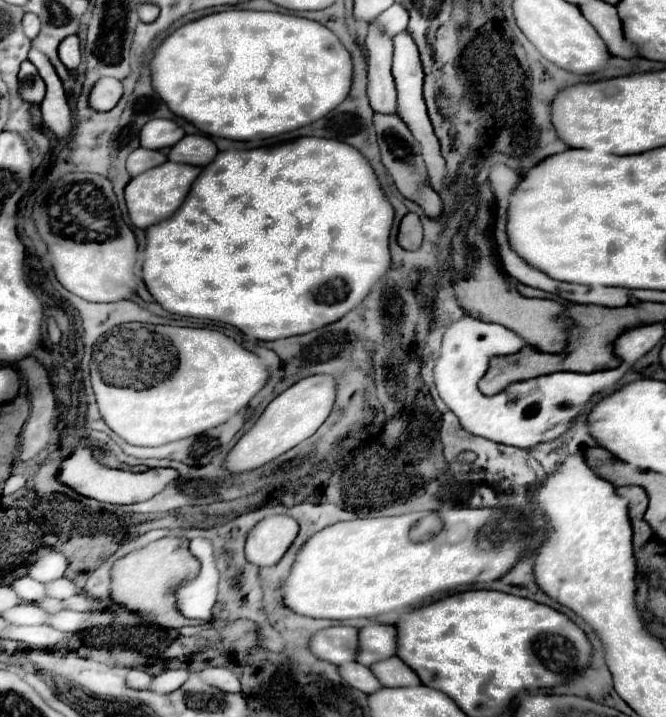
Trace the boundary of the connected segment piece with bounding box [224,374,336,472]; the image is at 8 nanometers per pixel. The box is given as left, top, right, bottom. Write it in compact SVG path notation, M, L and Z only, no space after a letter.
M320 374L296 382L280 396L276 396L260 414L256 424L242 434L242 438L226 454L224 468L228 468L228 472L250 472L252 468L260 468L272 462L274 458L278 458L280 454L288 452L290 448L298 446L300 442L310 438L328 418L334 404L334 396L336 396L336 386L332 376Z

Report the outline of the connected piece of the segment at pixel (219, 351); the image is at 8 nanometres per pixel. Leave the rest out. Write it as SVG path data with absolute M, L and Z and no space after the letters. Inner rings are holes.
M138 322L122 324L100 336L92 348L90 360L90 382L102 420L114 434L134 446L162 446L174 440L198 436L214 426L220 426L240 408L246 408L266 380L268 372L258 356L244 350L222 332L206 328L152 326ZM152 352L160 356L160 362L166 368L168 360L172 360L176 368L172 368L172 376L168 376L168 380L160 380L160 384L152 384L152 388L148 388L148 360L152 360ZM184 356L188 356L188 392L184 392L184 380L180 380L180 360L184 360Z

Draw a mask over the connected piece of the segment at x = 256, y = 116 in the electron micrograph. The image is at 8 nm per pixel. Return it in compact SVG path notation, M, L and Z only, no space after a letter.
M224 10L218 14L210 14L204 18L198 18L194 22L188 22L174 30L156 50L152 60L148 62L150 66L150 76L152 76L152 88L154 92L168 104L168 108L192 122L200 132L218 136L218 138L228 138L228 140L250 140L254 136L276 136L282 132L290 132L294 128L300 128L304 124L310 124L322 116L326 116L330 110L334 110L350 92L352 84L352 60L348 50L340 44L334 32L330 32L326 26L306 20L300 16L290 16L290 14L278 14L278 12L256 12L256 10Z

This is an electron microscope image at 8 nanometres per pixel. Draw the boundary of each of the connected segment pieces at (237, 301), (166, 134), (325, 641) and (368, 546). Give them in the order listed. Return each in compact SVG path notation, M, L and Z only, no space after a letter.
M300 138L294 144L278 148L254 148L254 150L224 150L218 152L216 160L202 168L200 176L192 182L192 188L184 204L160 224L146 228L146 250L142 262L142 280L152 294L152 298L166 310L178 316L216 320L236 326L248 338L256 340L278 340L298 334L308 334L330 322L340 320L346 312L356 308L370 288L386 274L390 268L388 236L394 220L394 210L386 200L378 178L368 164L368 160L350 144L328 140L328 138Z
M150 120L140 130L140 146L150 150L162 150L174 146L184 136L184 130L174 120Z
M332 626L316 632L310 638L310 652L326 662L344 664L356 658L358 646L358 630L350 626Z
M442 508L438 516L444 526L426 542L412 542L408 536L410 526L418 520L418 512L392 518L336 522L322 528L320 532L312 534L296 554L296 560L284 578L284 604L296 614L310 618L374 618L378 614L422 604L440 592L448 592L464 584L492 582L508 572L508 568L504 568L504 556L508 556L508 560L518 560L522 552L522 544L508 544L508 548L496 548L496 552L480 552L480 548L476 548L476 528L488 520L488 510L484 508Z

